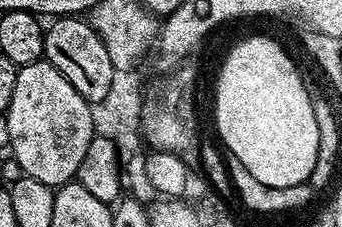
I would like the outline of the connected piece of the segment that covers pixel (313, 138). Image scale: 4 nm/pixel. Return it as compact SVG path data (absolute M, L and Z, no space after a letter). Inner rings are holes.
M257 34L254 38L245 38L242 42L237 42L230 48L229 55L226 56L225 63L222 64L221 71L217 74L217 134L218 136L216 135L216 137L219 139L220 145L233 158L243 160L243 164L251 172L251 176L255 176L255 180L259 180L261 187L291 188L295 184L308 183L311 172L315 168L315 160L319 152L319 124L315 124L311 90L305 87L305 82L301 79L301 74L297 71L297 66L293 63L292 56L275 39L264 38L263 35Z

